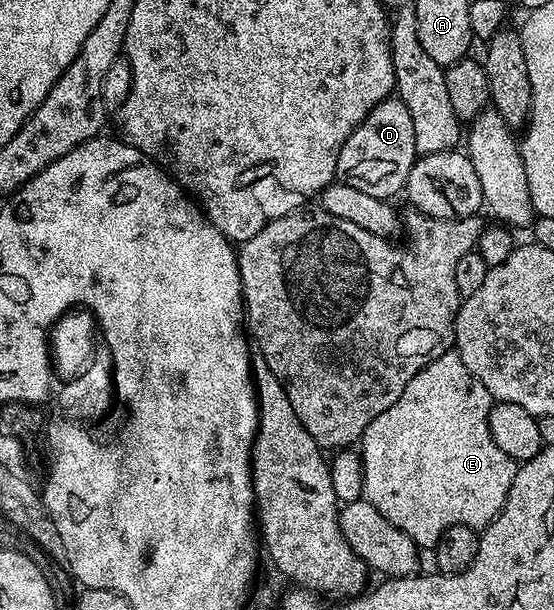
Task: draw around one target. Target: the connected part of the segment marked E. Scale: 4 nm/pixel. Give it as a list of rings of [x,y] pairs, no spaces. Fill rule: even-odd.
[[[452,352],[433,360],[433,364],[429,364],[421,372],[417,372],[417,376],[413,376],[413,380],[409,380],[405,392],[401,392],[401,400],[397,400],[397,404],[393,404],[393,408],[385,408],[385,412],[381,412],[381,416],[377,416],[377,420],[373,420],[373,424],[369,424],[369,428],[365,428],[361,439],[361,447],[363,446],[363,450],[361,449],[363,497],[369,504],[373,504],[373,508],[377,508],[377,512],[381,512],[381,516],[385,516],[385,520],[389,520],[389,524],[393,524],[393,528],[401,528],[401,532],[405,532],[405,536],[409,536],[416,546],[420,548],[435,547],[437,540],[441,540],[444,532],[454,526],[468,526],[474,530],[482,531],[501,512],[501,508],[505,504],[505,496],[509,496],[509,484],[513,484],[517,463],[508,454],[501,452],[501,448],[497,448],[497,440],[493,440],[493,436],[489,432],[489,412],[492,405],[493,399],[485,388],[485,384],[481,384],[481,380],[477,380],[473,376],[473,372],[469,372],[469,368],[465,368],[459,354]]]

